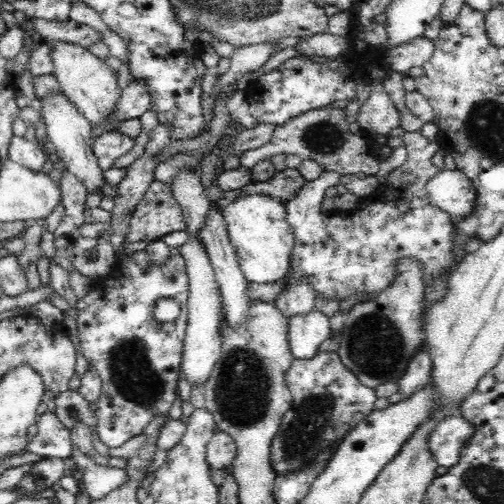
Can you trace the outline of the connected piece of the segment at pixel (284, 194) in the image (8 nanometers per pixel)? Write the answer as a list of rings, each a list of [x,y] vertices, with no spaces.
[[[294,168],[275,172],[268,180],[248,183],[240,188],[237,197],[250,193],[266,193],[281,200],[290,201],[299,192],[306,180]]]

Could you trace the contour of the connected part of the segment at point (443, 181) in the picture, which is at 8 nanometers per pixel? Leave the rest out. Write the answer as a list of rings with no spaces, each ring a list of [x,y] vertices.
[[[457,168],[438,171],[426,183],[425,191],[430,204],[447,212],[452,218],[472,212],[478,194],[473,182]]]

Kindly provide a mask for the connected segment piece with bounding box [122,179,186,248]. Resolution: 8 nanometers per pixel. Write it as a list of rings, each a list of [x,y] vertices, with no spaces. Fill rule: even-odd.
[[[154,179],[134,209],[122,248],[130,242],[158,240],[185,228],[182,207],[173,197],[170,186]]]

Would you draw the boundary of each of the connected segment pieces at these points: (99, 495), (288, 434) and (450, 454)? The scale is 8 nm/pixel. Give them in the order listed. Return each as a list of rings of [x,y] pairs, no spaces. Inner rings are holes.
[[[74,444],[71,458],[75,460],[77,466],[82,467],[84,486],[86,486],[86,492],[90,495],[91,501],[105,498],[124,482],[128,482],[129,476],[125,469],[100,466]]]
[[[318,351],[309,359],[295,358],[286,371],[286,384],[292,395],[292,406],[282,416],[278,432],[274,434],[270,448],[272,470],[276,476],[285,472],[297,471],[309,465],[324,445],[332,443],[333,454],[343,436],[374,410],[374,401],[378,398],[373,388],[360,383],[360,379],[344,366],[336,351]]]
[[[460,414],[444,417],[429,434],[427,445],[438,466],[454,466],[460,460],[461,448],[470,440],[474,425]]]

